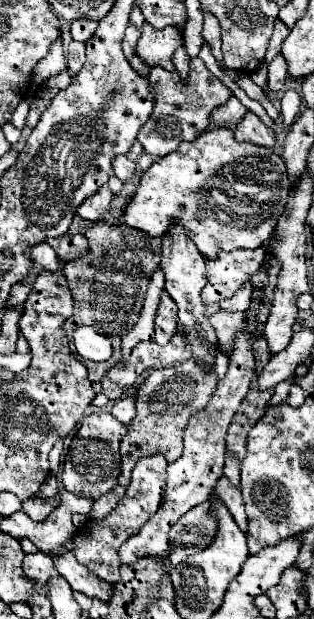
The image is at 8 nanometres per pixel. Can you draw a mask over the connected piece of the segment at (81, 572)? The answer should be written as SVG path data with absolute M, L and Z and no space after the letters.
M67 552L57 558L59 564L59 574L69 582L69 586L75 592L83 592L89 598L97 598L101 602L109 602L113 596L113 586L107 584L105 580L97 578L93 572L89 572L85 566L77 562L77 558Z

